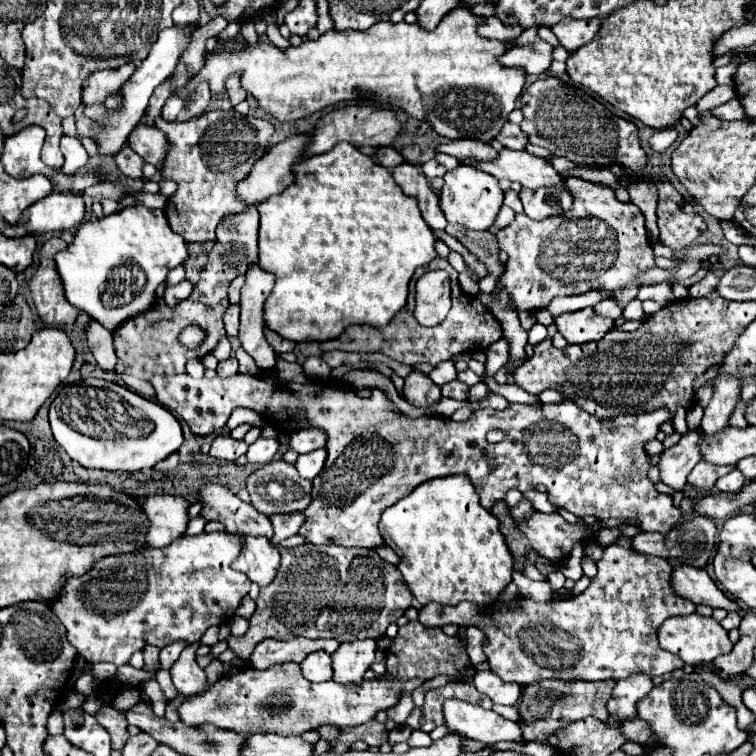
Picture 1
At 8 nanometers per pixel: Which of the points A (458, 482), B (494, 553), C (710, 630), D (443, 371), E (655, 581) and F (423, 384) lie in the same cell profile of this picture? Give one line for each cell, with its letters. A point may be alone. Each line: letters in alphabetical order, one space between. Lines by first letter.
A B
C
D
E
F

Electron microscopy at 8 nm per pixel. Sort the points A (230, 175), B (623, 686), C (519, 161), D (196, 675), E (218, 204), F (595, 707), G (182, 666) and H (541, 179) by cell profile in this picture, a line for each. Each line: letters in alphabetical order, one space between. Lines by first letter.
A E
B
C H
D G
F

